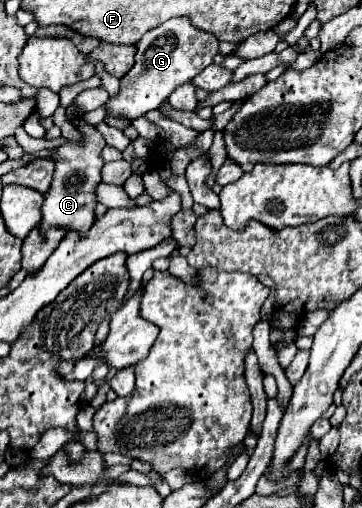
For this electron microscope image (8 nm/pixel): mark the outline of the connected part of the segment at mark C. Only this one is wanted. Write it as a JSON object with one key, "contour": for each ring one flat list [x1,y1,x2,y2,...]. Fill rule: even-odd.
{"contour":[[84,112,74,118,74,124,80,130,82,140,80,142,68,140,64,146,54,148,54,154,52,154,52,162,56,170,52,176,52,184,48,192,44,194,44,202,42,202,42,222,40,222,42,234,46,234,50,228,62,228,64,232,76,232,84,236,92,228,96,218,94,216,94,208,98,204,96,186,102,182,100,172,104,166,100,152,106,146,106,142,102,134,84,120]]}

